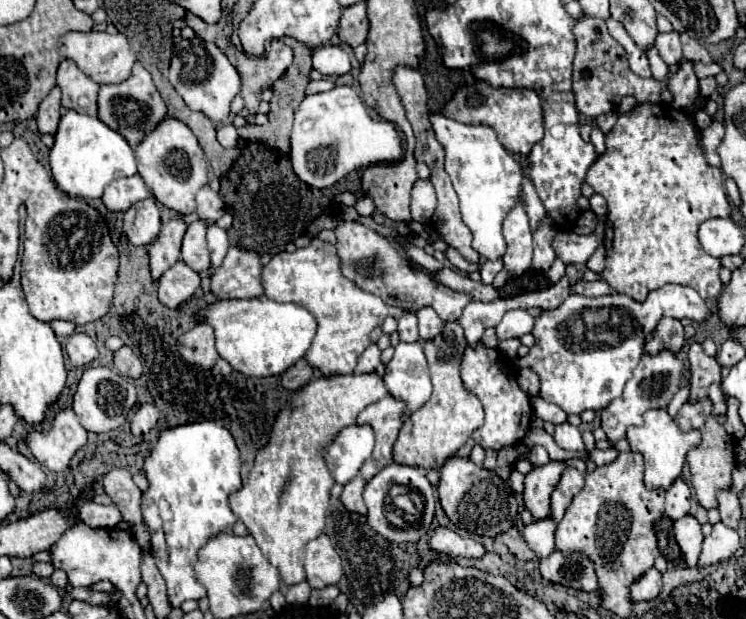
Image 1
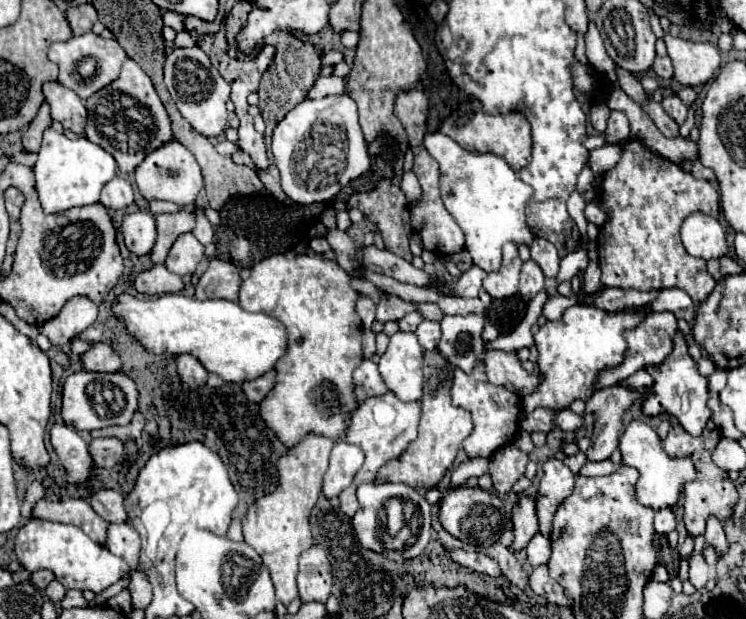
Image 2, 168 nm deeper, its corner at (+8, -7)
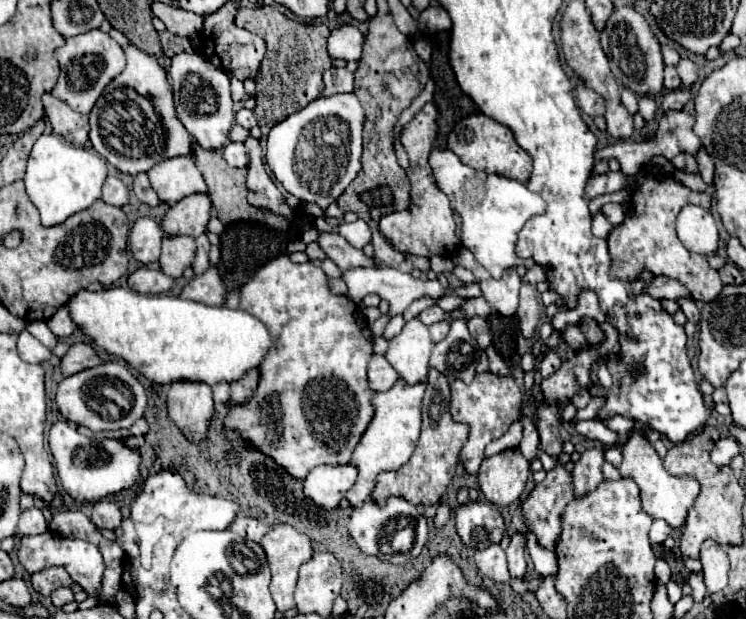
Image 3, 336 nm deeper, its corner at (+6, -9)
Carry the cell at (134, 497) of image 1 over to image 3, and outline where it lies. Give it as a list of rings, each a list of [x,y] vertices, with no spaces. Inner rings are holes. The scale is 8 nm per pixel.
[[[101,499],[93,505],[91,521],[97,527],[103,527],[103,529],[117,529],[121,525],[121,511],[115,503],[111,503],[107,499]]]

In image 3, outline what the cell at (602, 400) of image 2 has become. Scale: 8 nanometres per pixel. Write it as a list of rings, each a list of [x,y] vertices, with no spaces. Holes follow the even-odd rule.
[[[587,449],[581,459],[573,467],[573,489],[575,497],[585,497],[593,489],[597,489],[603,483],[603,449]]]

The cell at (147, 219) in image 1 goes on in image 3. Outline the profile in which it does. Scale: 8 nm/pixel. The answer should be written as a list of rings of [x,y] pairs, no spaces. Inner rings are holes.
[[[151,217],[137,219],[129,233],[129,247],[133,257],[145,265],[159,261],[161,237],[163,237],[163,231],[159,223],[155,223]]]

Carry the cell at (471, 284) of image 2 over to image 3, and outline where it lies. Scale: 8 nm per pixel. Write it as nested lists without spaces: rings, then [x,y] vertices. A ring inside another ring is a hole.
[[[355,267],[355,269],[345,269],[341,279],[347,283],[347,297],[354,303],[359,304],[360,301],[370,293],[377,293],[381,299],[385,299],[389,303],[389,317],[401,313],[401,311],[395,311],[395,309],[407,309],[415,299],[419,297],[439,297],[443,293],[453,293],[453,295],[461,295],[461,297],[467,297],[467,299],[473,299],[473,297],[481,297],[481,289],[479,285],[461,285],[461,287],[441,287],[439,281],[421,281],[421,279],[413,279],[413,275],[409,273],[401,273],[399,269],[371,269],[371,267]]]

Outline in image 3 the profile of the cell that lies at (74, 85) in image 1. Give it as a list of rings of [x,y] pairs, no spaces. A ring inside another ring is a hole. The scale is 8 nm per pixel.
[[[51,93],[43,95],[43,107],[45,107],[45,119],[51,123],[55,135],[61,135],[65,141],[75,145],[83,145],[87,141],[89,137],[87,115],[69,109],[65,101],[55,99]]]

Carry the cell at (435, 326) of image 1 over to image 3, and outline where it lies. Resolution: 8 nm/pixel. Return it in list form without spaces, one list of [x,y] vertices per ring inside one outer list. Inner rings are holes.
[[[447,321],[433,323],[433,325],[429,327],[429,331],[431,331],[431,339],[433,339],[435,343],[439,343],[439,341],[443,341],[443,339],[447,337],[447,333],[449,333],[449,323],[447,323]]]

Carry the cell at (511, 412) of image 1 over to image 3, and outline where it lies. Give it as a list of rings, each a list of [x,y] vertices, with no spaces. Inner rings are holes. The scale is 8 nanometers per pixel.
[[[479,373],[475,375],[471,385],[463,381],[451,383],[451,417],[457,423],[469,425],[469,439],[461,449],[461,461],[469,473],[475,473],[479,463],[485,457],[485,447],[499,439],[509,425],[521,415],[521,393],[515,385],[513,377],[509,375],[495,375],[495,373]]]

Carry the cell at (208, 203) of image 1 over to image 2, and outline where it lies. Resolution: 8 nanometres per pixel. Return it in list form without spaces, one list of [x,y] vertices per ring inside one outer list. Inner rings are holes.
[[[197,205],[191,207],[191,213],[195,215],[195,229],[193,229],[193,235],[195,235],[203,245],[213,243],[213,225],[211,225],[209,219],[205,217],[205,213],[203,213]]]

